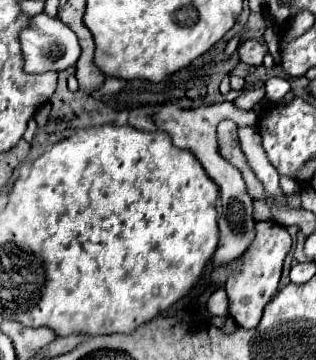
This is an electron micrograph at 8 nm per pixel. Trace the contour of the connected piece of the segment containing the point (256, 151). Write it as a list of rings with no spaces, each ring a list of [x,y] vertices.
[[[239,126],[237,132],[241,140],[241,150],[249,166],[253,168],[254,174],[263,184],[265,191],[276,204],[285,205],[287,199],[279,185],[280,175],[267,159],[265,150],[261,146],[261,136],[257,132],[257,126]]]

